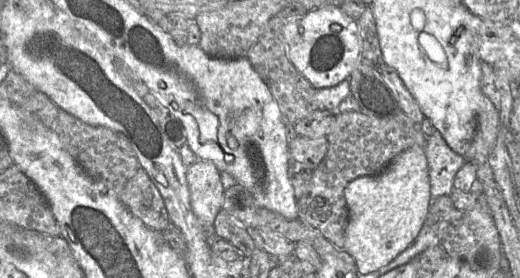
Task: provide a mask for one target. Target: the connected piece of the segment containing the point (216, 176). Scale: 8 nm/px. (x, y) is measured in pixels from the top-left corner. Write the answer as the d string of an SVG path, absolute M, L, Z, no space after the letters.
M198 160L187 168L191 207L202 223L211 225L223 209L224 189L220 171L212 162Z

